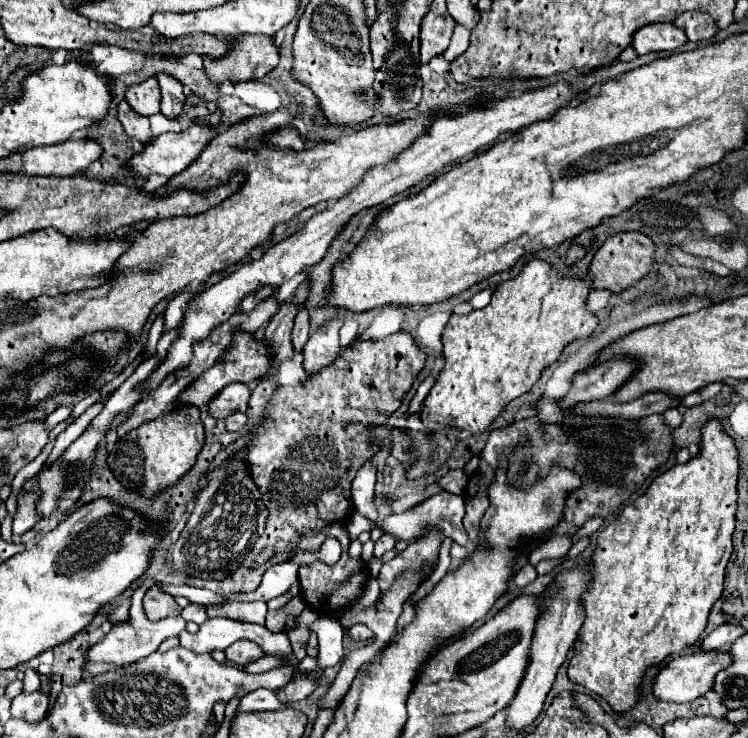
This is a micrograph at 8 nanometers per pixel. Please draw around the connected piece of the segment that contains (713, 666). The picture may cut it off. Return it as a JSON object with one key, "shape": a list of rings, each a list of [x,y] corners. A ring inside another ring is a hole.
{"shape":[[[718,650],[694,652],[694,654],[688,654],[688,656],[678,656],[678,658],[670,660],[664,668],[658,670],[658,674],[654,676],[652,694],[654,694],[654,698],[664,700],[664,702],[678,702],[678,704],[692,702],[692,700],[696,700],[698,696],[702,696],[704,692],[708,692],[712,688],[714,676],[720,670],[724,670],[730,662],[732,662],[730,656],[726,652],[718,652]]]}

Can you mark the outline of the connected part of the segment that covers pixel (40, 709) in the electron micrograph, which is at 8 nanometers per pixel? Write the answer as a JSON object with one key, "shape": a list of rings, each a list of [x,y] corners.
{"shape":[[[22,692],[12,700],[12,718],[20,718],[24,722],[42,722],[48,714],[48,708],[50,708],[50,702],[46,694]]]}

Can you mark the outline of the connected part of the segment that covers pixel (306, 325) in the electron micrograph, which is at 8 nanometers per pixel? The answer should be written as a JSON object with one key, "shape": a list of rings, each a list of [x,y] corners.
{"shape":[[[300,310],[294,318],[294,328],[292,328],[292,344],[294,352],[302,352],[304,344],[308,342],[310,336],[310,322],[308,322],[308,312]]]}

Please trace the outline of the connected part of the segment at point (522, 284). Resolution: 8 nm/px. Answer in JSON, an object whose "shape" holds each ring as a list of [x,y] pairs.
{"shape":[[[530,260],[516,278],[502,282],[494,290],[492,302],[488,306],[472,310],[466,316],[452,314],[442,334],[446,364],[424,400],[420,416],[424,426],[432,432],[444,426],[454,426],[460,430],[468,428],[474,434],[486,430],[510,400],[522,396],[536,384],[542,370],[558,360],[568,342],[576,338],[588,338],[596,330],[598,318],[586,308],[590,292],[592,282],[580,276],[560,276],[548,262]]]}

